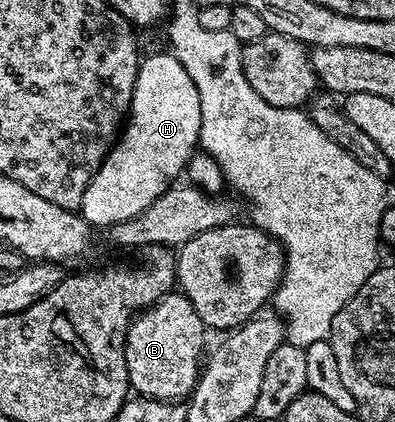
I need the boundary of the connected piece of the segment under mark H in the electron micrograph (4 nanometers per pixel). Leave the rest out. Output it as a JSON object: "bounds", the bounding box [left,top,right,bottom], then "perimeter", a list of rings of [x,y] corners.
{"bounds":[78,52,200,230],"perimeter":[[[164,52],[141,59],[126,123],[82,194],[78,211],[93,229],[103,230],[142,214],[142,210],[179,177],[176,175],[187,169],[188,160],[197,151],[200,139],[198,90],[182,62]]]}

